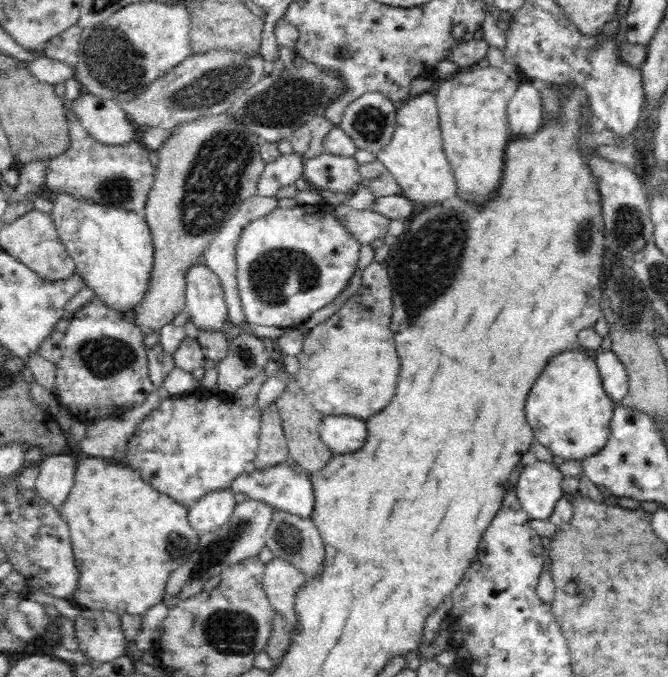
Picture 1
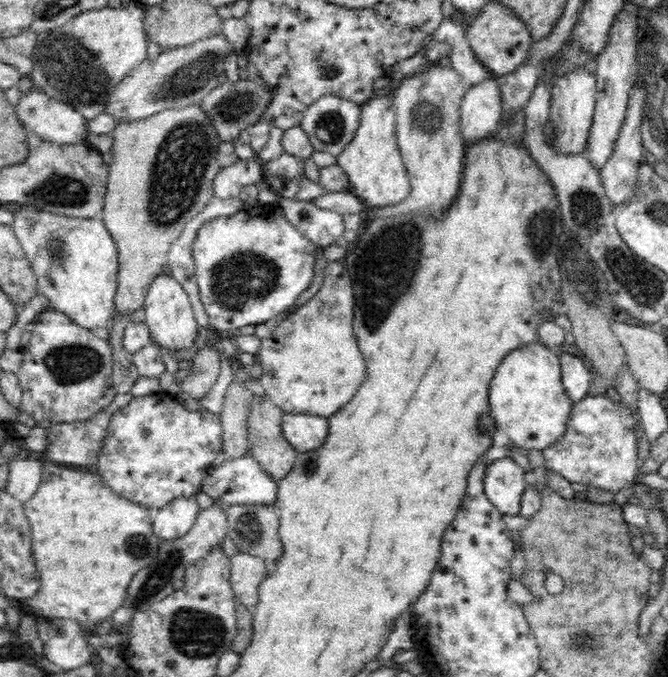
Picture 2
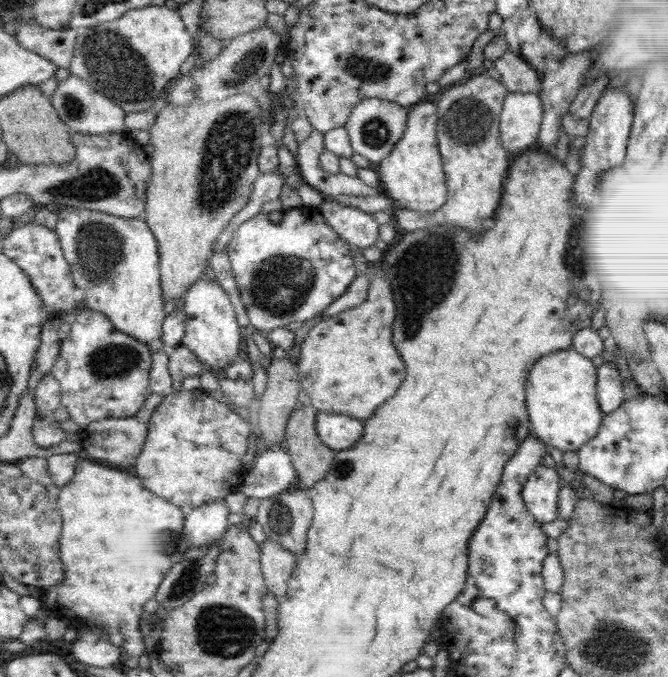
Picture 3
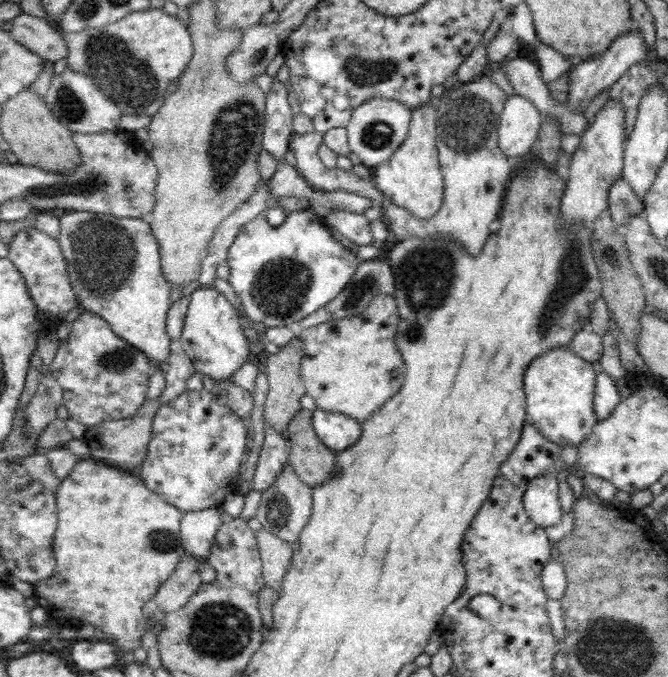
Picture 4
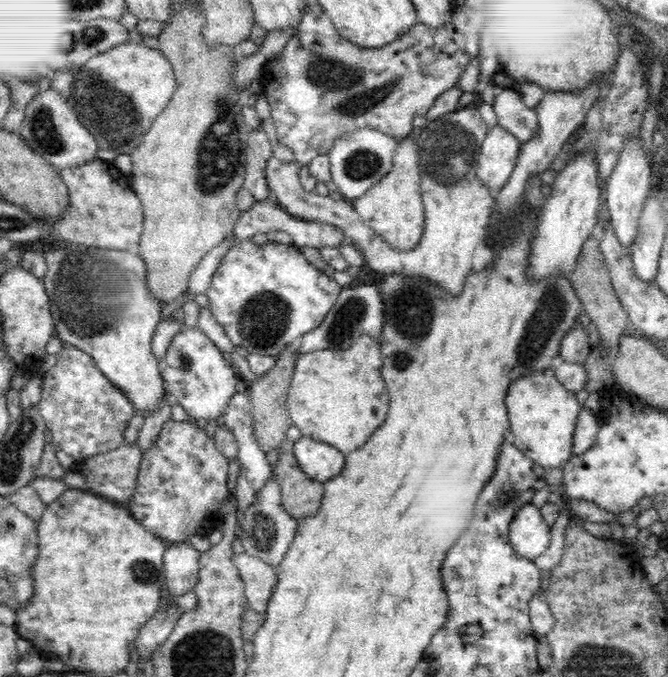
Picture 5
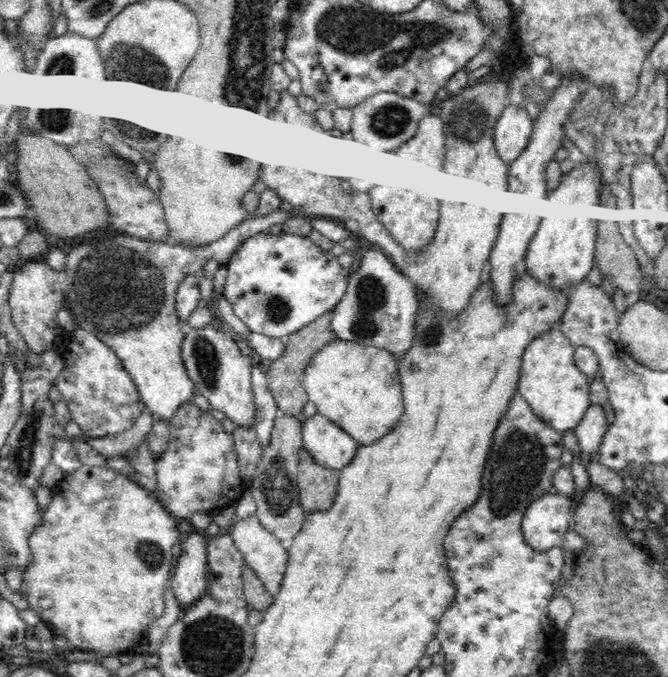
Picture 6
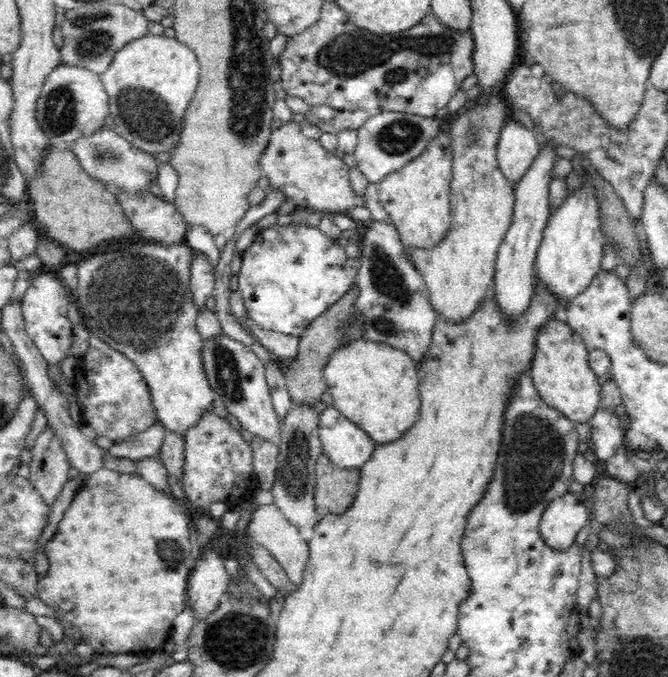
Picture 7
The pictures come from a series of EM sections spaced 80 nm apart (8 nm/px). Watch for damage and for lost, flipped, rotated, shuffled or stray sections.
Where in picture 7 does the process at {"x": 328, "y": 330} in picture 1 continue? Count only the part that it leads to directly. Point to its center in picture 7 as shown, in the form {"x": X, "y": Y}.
{"x": 378, "y": 386}

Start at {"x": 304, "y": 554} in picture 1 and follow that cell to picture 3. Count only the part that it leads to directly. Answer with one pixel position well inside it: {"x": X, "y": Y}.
{"x": 287, "y": 519}

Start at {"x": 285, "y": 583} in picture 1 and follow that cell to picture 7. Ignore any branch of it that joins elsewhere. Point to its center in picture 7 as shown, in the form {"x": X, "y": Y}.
{"x": 268, "y": 526}

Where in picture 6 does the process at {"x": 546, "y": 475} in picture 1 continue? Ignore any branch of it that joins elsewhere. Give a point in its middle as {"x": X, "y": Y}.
{"x": 546, "y": 521}

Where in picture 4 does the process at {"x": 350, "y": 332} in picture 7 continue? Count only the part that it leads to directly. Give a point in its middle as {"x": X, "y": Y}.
{"x": 284, "y": 372}

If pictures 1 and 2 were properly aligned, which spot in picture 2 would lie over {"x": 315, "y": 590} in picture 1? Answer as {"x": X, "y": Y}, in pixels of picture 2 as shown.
{"x": 282, "y": 590}

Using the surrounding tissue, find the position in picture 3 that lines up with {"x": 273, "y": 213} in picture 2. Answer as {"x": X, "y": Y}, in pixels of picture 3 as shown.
{"x": 314, "y": 213}

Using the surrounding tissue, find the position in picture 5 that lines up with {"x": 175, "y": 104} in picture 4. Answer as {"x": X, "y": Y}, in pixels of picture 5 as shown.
{"x": 156, "y": 135}

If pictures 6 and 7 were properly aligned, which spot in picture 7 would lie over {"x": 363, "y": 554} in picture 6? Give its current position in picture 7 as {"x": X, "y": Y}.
{"x": 383, "y": 550}

